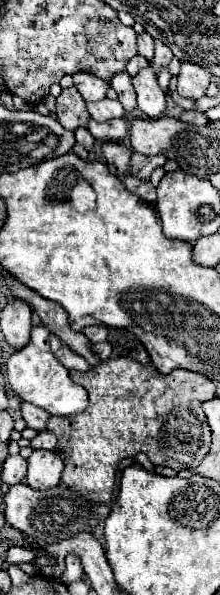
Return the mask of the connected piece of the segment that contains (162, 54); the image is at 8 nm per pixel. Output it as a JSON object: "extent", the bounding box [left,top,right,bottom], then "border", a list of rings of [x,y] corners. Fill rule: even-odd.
{"extent":[153,41,173,69],"border":[[[155,41],[155,57],[153,57],[153,65],[155,65],[157,69],[161,69],[161,67],[167,67],[171,59],[173,59],[171,49],[169,49],[163,41]]]}

